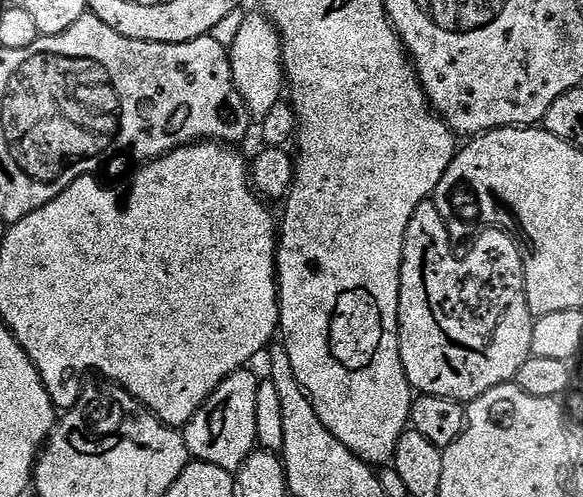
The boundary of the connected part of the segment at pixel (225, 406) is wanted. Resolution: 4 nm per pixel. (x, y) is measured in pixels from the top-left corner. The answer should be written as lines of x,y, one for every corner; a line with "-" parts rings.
243,368
236,371
232,376
225,378
216,388
216,392
212,392
212,396
208,396
208,400
199,408
196,416
192,416
192,420
184,428
186,447
191,459
216,464
216,468
224,468
231,472
241,470
243,464
250,459
250,455
254,453
258,446
256,396
258,395
258,383
260,381
259,375
254,375
252,371
253,369

